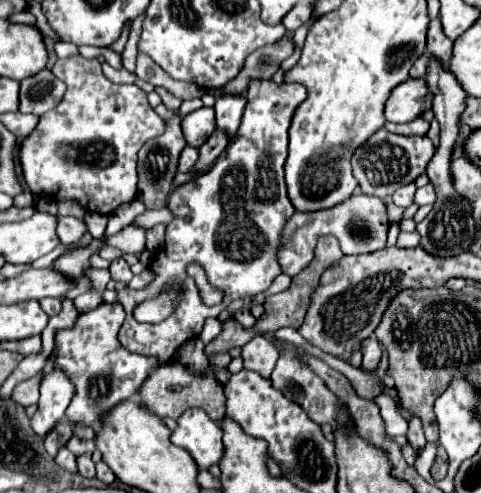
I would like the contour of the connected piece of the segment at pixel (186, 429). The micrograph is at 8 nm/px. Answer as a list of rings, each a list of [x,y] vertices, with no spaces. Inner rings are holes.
[[[200,407],[184,411],[178,419],[178,427],[172,431],[170,441],[186,449],[200,469],[216,465],[222,457],[222,427],[212,421]]]

